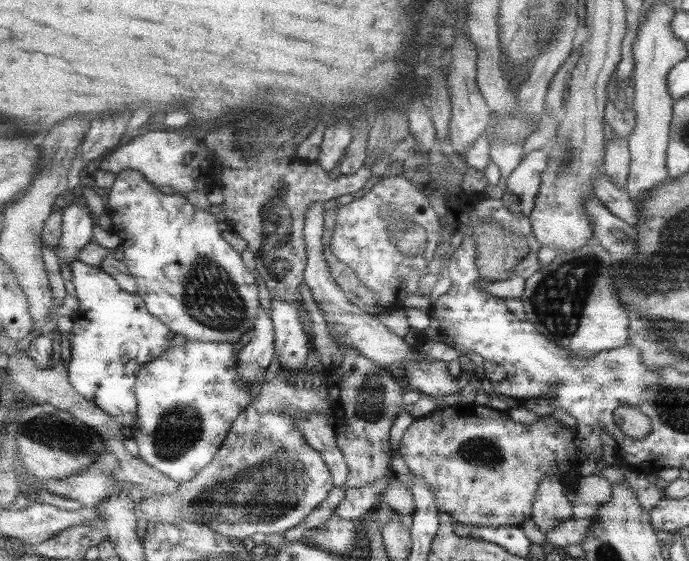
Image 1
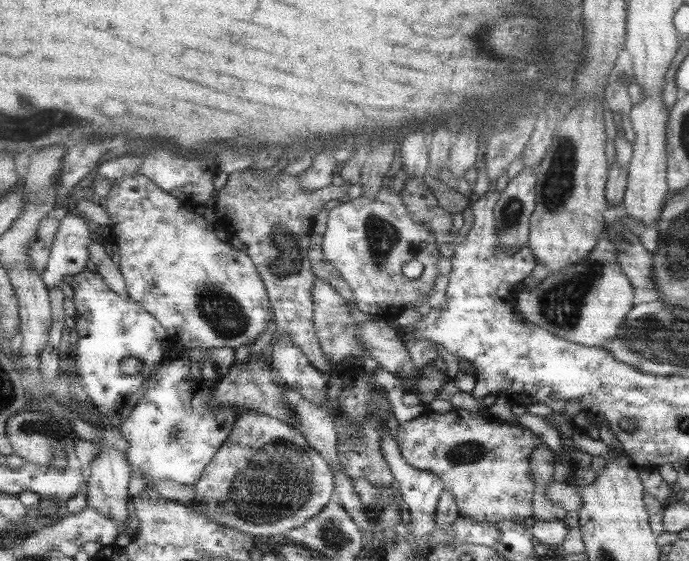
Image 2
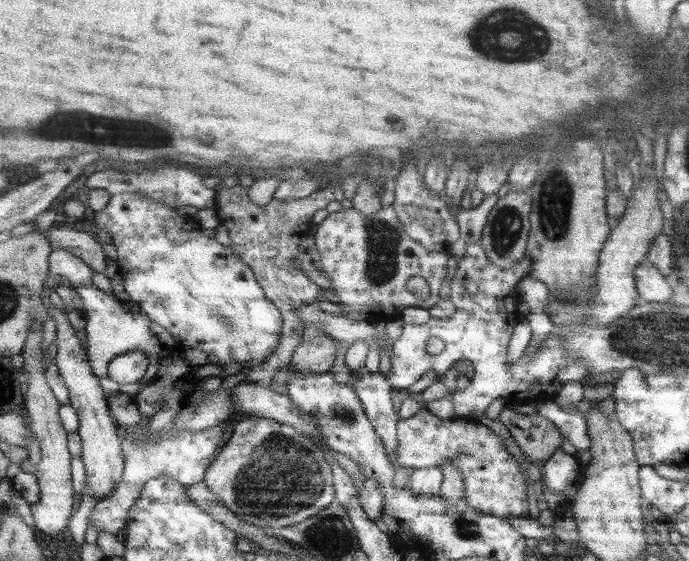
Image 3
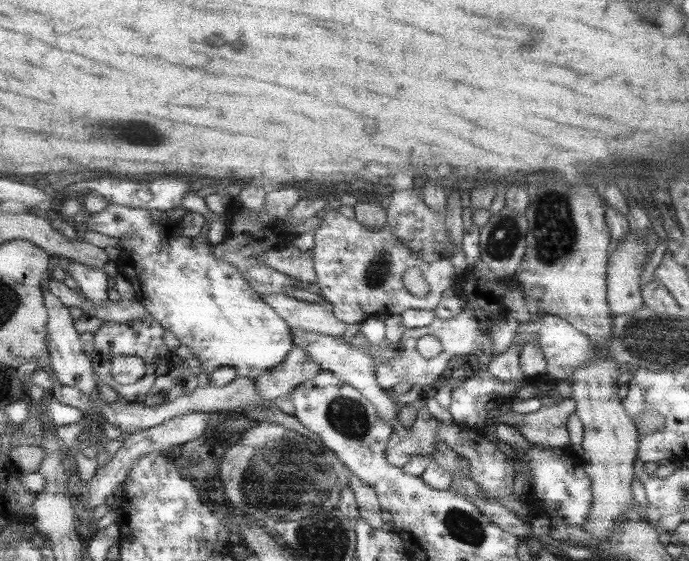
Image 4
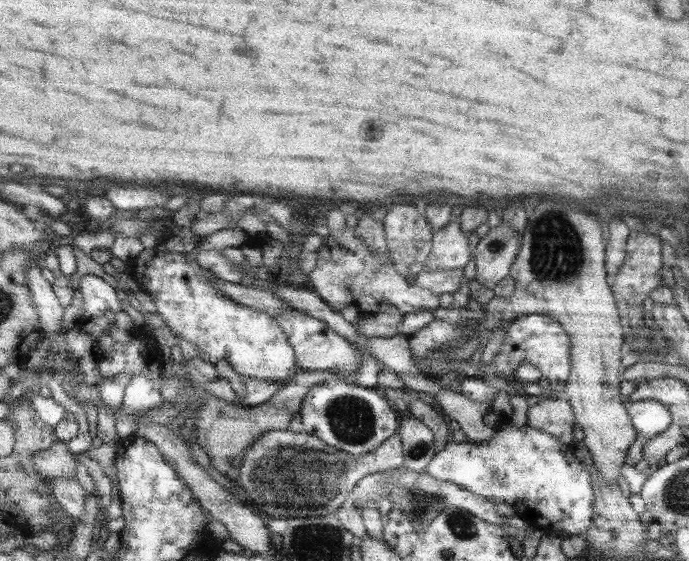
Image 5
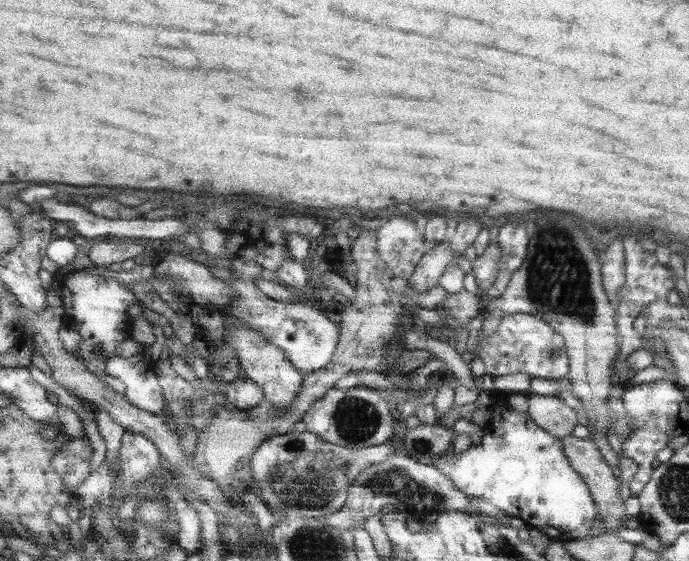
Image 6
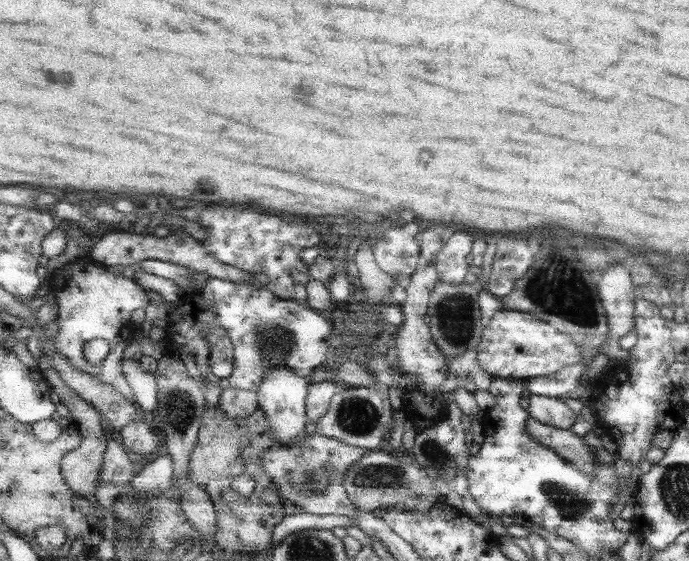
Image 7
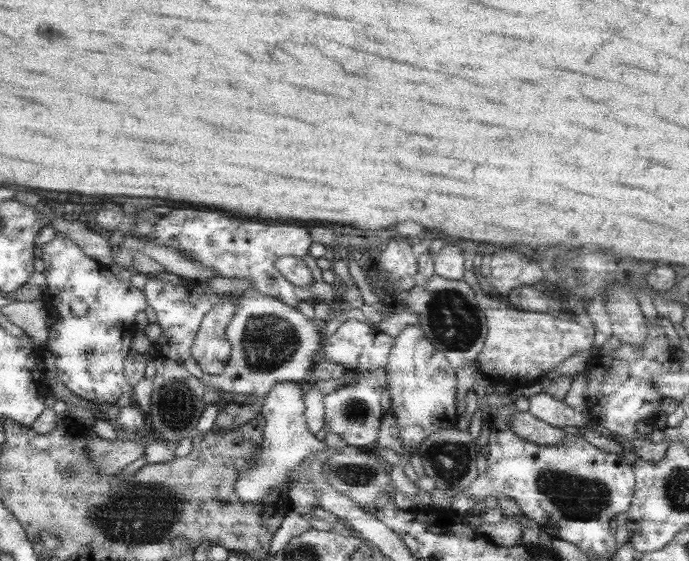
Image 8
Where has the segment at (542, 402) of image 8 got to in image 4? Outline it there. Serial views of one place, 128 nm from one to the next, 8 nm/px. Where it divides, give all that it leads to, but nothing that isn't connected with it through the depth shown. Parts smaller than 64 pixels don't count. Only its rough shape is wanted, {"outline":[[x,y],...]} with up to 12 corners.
{"outline":[[576,402],[508,415],[528,442],[540,448],[570,445],[568,416]]}

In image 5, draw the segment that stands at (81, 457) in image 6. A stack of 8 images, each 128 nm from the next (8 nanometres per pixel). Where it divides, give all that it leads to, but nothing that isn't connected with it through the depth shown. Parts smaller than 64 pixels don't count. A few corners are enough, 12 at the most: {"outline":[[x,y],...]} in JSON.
{"outline":[[66,442],[34,453],[50,479],[76,477],[79,462]]}

